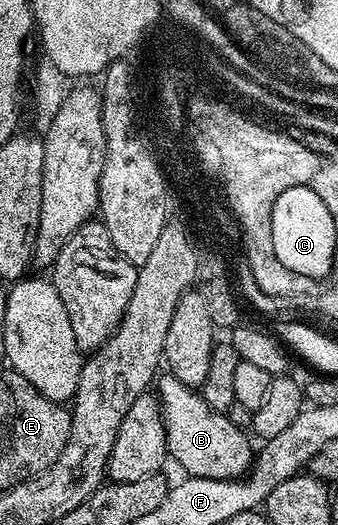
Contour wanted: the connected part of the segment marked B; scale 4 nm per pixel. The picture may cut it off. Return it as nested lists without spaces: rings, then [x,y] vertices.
[[[162,377],[155,382],[154,393],[164,414],[168,457],[176,460],[189,477],[235,481],[245,476],[254,460],[254,445],[252,449],[249,434],[234,427],[227,413],[210,408],[197,390],[182,384],[177,377]]]

